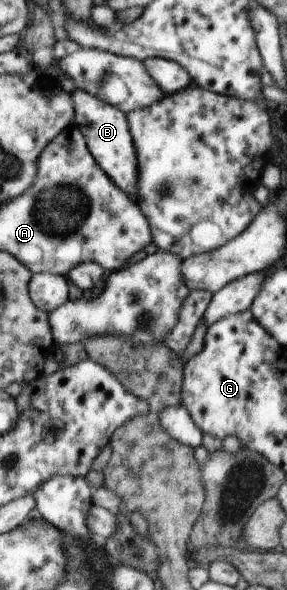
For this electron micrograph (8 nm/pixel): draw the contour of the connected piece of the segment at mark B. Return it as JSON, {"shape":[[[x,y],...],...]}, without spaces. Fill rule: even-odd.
{"shape":[[[78,88],[71,94],[71,97],[75,112],[73,123],[84,133],[88,151],[116,187],[134,200],[135,195],[138,195],[138,191],[140,191],[138,189],[140,169],[138,168],[134,139],[130,134],[130,127],[128,127],[127,114]]]}

